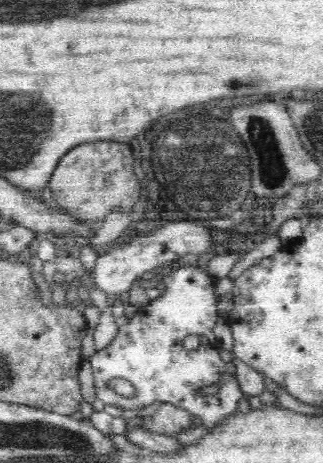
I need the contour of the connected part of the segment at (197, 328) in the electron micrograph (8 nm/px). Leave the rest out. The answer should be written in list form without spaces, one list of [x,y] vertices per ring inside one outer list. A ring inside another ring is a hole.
[[[209,263],[204,267],[185,266],[171,272],[163,278],[166,290],[161,296],[150,300],[149,305],[139,308],[137,314],[119,325],[117,336],[109,346],[90,356],[96,398],[104,404],[117,406],[122,411],[143,409],[154,402],[164,402],[181,408],[204,428],[213,428],[223,420],[237,413],[239,400],[243,400],[244,392],[234,375],[227,373],[225,363],[219,357],[219,340],[214,335],[213,327],[217,324],[217,302],[219,295],[215,294],[217,278],[208,274]],[[187,334],[197,334],[200,343],[197,348],[187,350],[183,347],[183,338]],[[113,378],[125,378],[135,386],[135,396],[125,397],[113,391],[107,384]]]

